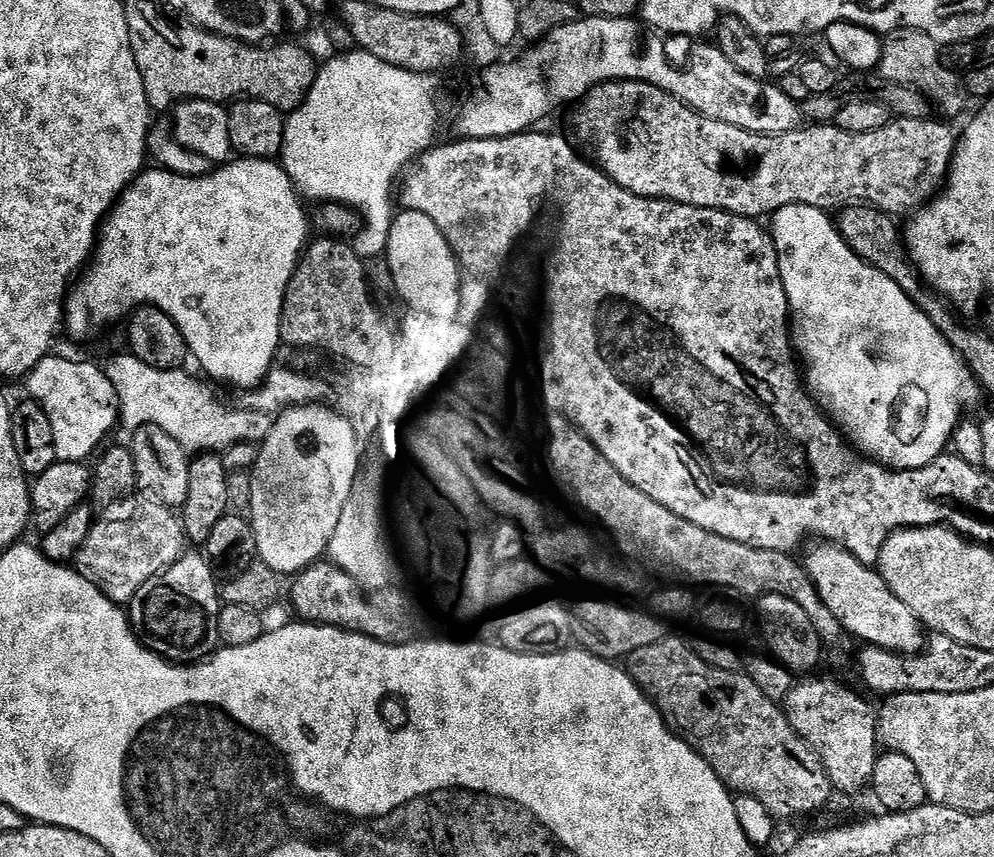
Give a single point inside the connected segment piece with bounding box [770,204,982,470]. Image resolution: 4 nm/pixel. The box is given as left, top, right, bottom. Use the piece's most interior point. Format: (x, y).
(891, 382)

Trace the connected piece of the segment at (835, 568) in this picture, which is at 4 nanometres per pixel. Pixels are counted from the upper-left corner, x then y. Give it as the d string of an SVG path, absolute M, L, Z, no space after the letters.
M816 542L811 545L808 557L803 557L802 563L808 570L808 576L814 582L822 602L830 606L830 614L842 622L845 632L857 641L874 648L885 648L891 652L901 652L903 656L914 656L917 652L924 651L926 647L926 629L915 614L886 586L886 582L880 576L875 567L858 562L852 552L847 552L842 544L831 542Z

